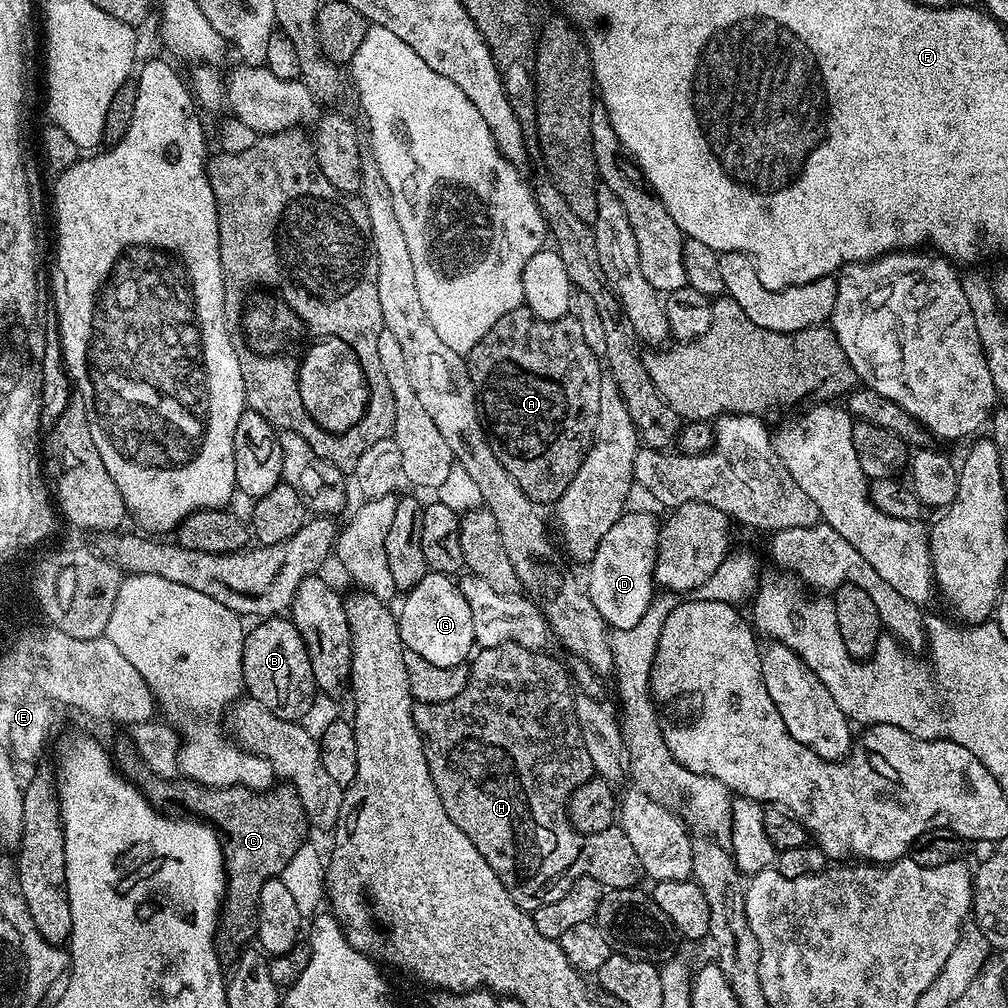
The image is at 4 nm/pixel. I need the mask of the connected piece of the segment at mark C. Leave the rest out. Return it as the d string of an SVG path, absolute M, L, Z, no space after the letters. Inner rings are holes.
M128 734L122 736L118 742L118 754L115 753L114 763L120 773L127 778L128 783L133 784L142 793L150 807L155 808L161 814L187 814L211 826L219 835L226 879L224 902L216 922L216 953L221 965L231 966L251 945L248 943L256 940L262 886L266 886L268 880L277 879L281 874L287 873L294 854L306 843L307 836L304 835L310 832L310 825L306 810L302 806L302 798L298 798L294 786L287 782L280 782L263 790L247 788L241 784L227 784L225 788L211 788L195 782L174 784L176 782L156 774L146 764Z

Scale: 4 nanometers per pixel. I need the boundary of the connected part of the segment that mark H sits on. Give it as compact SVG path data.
M518 644L480 648L470 660L466 690L445 704L417 703L412 709L424 740L430 778L434 778L446 814L474 842L478 854L490 862L510 898L529 914L546 902L558 902L569 883L580 876L594 878L608 890L635 888L644 876L638 854L619 826L588 836L576 831L568 820L568 799L582 782L592 779L594 771L575 716L570 673L546 653Z

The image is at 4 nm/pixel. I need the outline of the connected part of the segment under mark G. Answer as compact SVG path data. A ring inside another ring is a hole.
M429 570L418 586L407 589L405 596L404 605L398 608L398 619L407 651L422 654L434 666L458 666L473 655L476 635L470 602L466 602L459 583L451 575Z

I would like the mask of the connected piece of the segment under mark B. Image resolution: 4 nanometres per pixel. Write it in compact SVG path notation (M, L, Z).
M283 615L269 616L247 629L242 650L242 674L247 695L266 706L278 718L304 718L312 708L312 699L318 696L314 674L302 634Z

